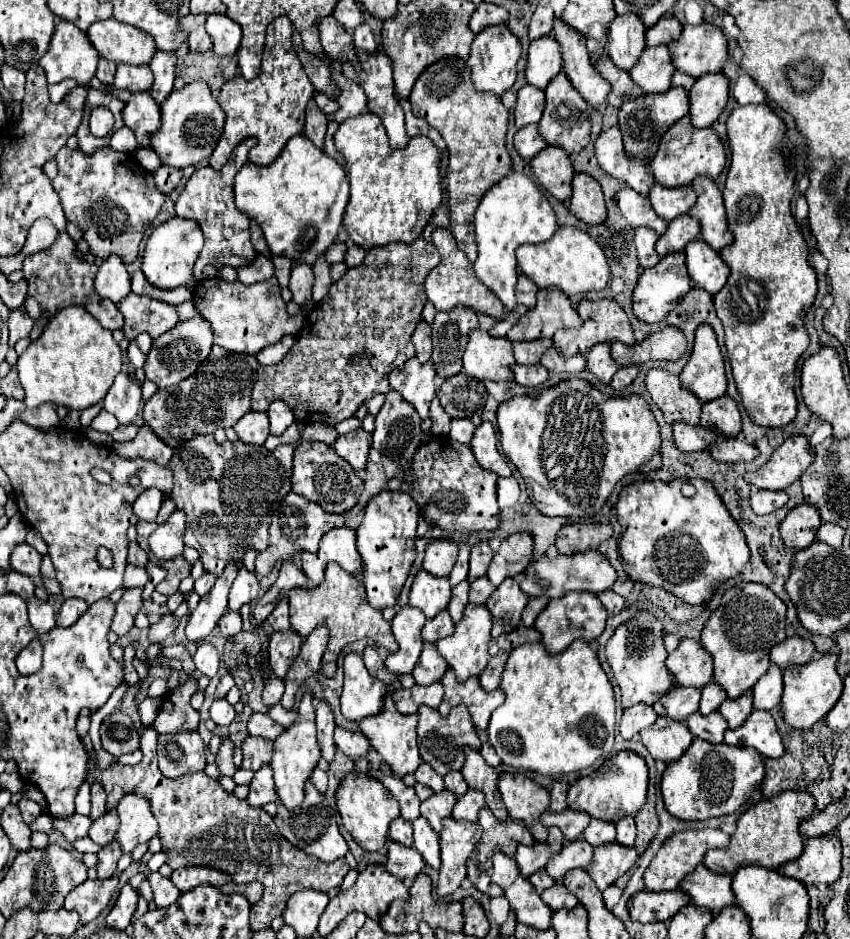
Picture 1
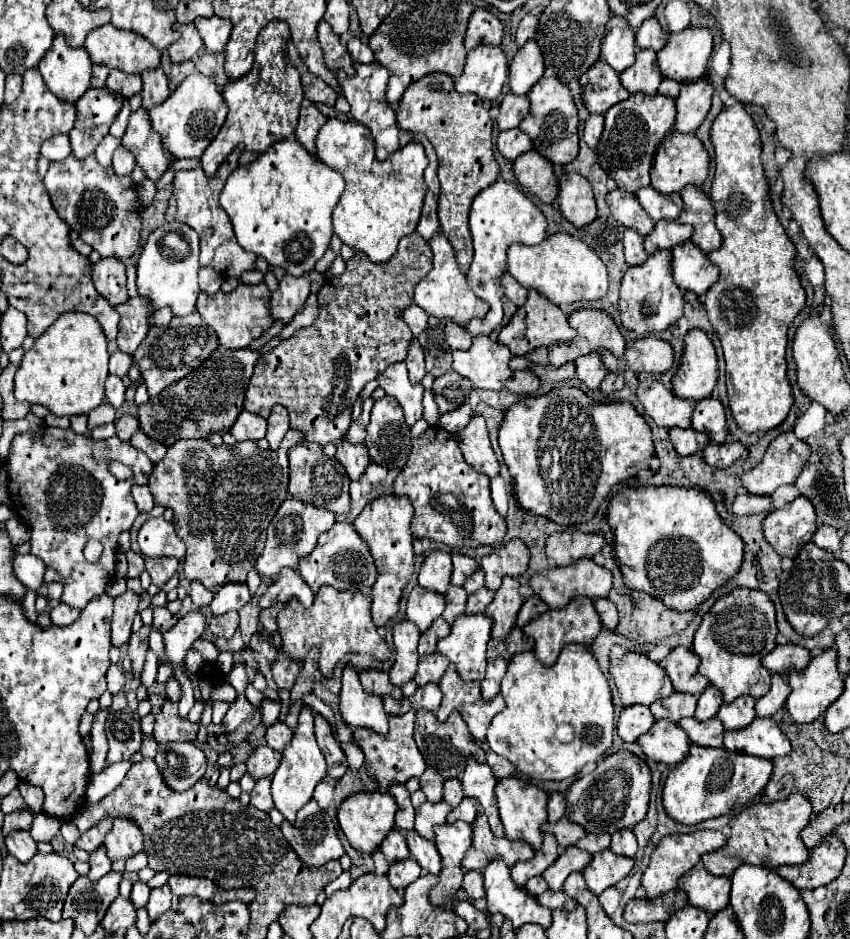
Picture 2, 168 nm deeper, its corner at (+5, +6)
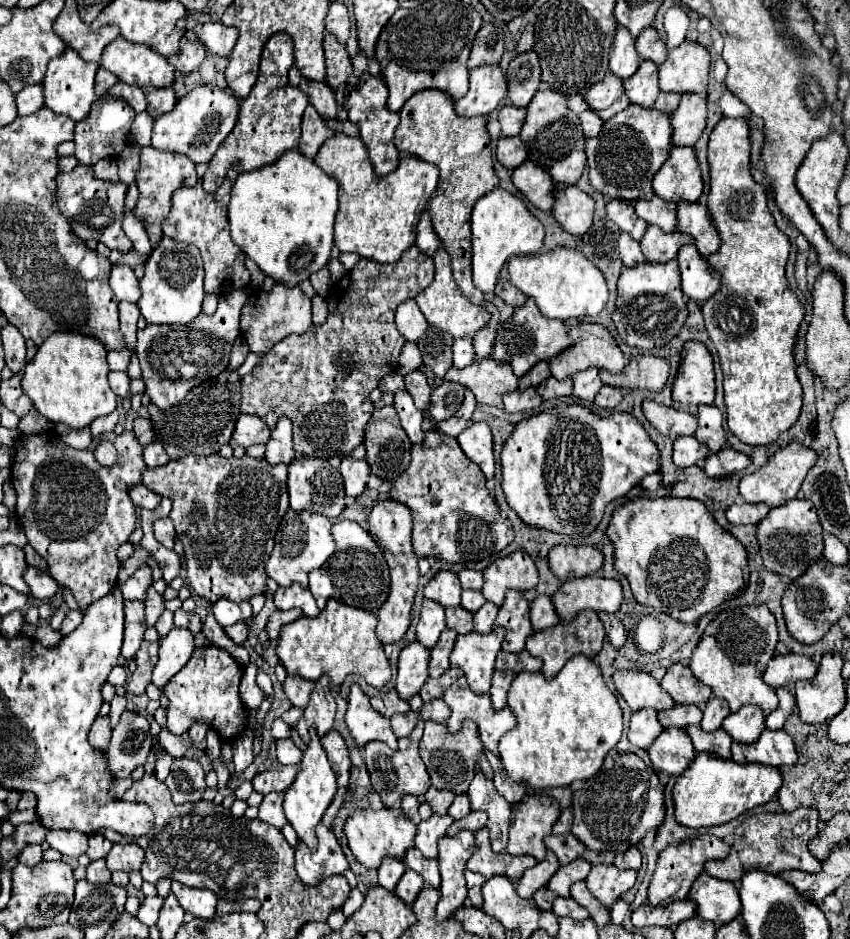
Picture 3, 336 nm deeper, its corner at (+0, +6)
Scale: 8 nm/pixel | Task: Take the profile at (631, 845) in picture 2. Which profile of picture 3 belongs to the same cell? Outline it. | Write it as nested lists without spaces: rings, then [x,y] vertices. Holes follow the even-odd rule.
[[[634,846],[634,848],[630,848],[628,852],[624,852],[624,854],[616,854],[616,858],[614,858],[614,866],[616,868],[632,868],[632,870],[638,870],[640,868],[640,852],[638,852],[638,848]]]

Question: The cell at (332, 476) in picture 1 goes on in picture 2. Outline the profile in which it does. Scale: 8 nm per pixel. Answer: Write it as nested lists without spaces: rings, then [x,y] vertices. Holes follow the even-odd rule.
[[[297,444],[289,450],[289,494],[297,500],[309,502],[317,508],[331,510],[335,514],[345,514],[351,508],[351,498],[349,498],[349,476],[345,476],[345,470],[337,460],[331,460],[323,454],[323,450],[313,452],[305,444]]]

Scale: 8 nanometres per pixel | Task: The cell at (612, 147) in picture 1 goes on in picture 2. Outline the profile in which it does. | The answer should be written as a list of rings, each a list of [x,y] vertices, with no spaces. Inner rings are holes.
[[[591,114],[585,122],[585,130],[583,130],[583,140],[589,144],[589,148],[597,148],[599,138],[603,132],[603,116],[601,114]]]

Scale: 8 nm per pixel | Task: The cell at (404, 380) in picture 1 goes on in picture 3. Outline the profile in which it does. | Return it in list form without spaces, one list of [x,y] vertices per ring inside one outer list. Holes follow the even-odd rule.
[[[406,390],[396,392],[394,408],[396,408],[396,412],[398,412],[400,424],[402,424],[404,432],[408,434],[410,442],[412,442],[412,444],[422,444],[422,440],[424,440],[424,432],[422,432],[424,414],[422,414],[422,410],[418,410],[418,408],[414,406],[414,400],[410,398],[410,394],[408,394]]]

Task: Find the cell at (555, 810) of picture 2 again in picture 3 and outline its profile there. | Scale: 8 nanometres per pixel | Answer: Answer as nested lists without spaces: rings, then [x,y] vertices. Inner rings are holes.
[[[566,808],[566,810],[562,810],[562,814],[560,814],[558,822],[554,824],[552,834],[568,834],[568,832],[570,832],[570,828],[572,828],[572,810],[570,810],[570,808]]]

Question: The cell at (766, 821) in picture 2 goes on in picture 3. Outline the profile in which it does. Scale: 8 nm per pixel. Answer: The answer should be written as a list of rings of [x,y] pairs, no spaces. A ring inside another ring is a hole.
[[[798,808],[792,814],[776,812],[776,814],[756,814],[746,818],[734,832],[734,846],[724,860],[710,860],[706,862],[704,870],[728,882],[738,882],[746,872],[762,870],[770,874],[780,874],[784,870],[802,870],[816,874],[820,872],[820,862],[810,854],[808,842],[818,834],[818,810],[816,808]]]

